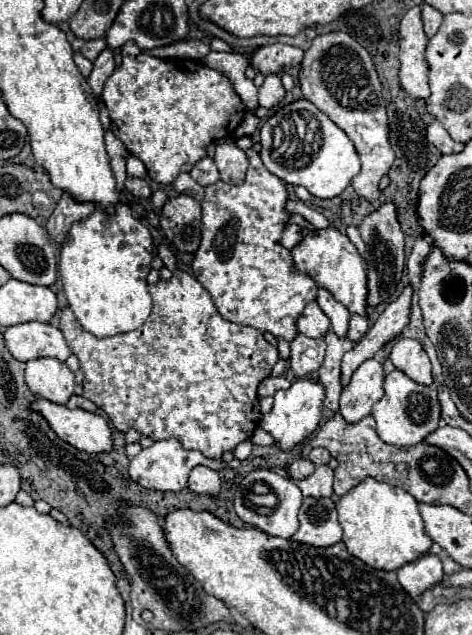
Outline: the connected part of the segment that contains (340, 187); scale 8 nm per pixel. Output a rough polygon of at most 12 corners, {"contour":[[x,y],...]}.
{"contour":[[307,99],[261,127],[261,161],[319,199],[361,173],[351,139]]}

